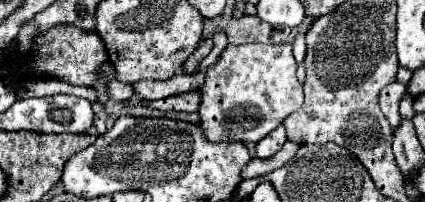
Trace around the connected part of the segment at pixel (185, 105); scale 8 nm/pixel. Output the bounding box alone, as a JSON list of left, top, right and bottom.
[144,91,200,113]

